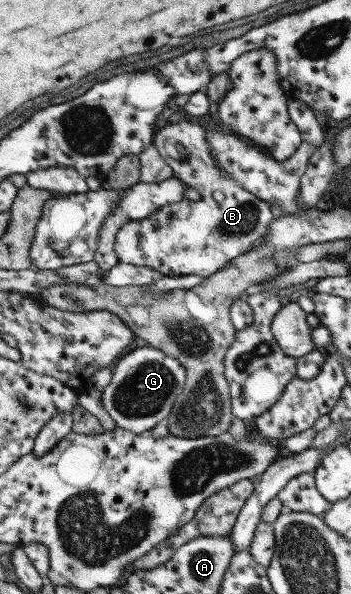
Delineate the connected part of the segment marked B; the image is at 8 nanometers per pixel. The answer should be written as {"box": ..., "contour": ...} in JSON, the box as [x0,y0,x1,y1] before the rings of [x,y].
{"box":[114,120,274,279],"contour":[[[188,120],[161,124],[155,147],[173,168],[174,176],[201,195],[199,201],[180,201],[146,218],[125,224],[114,243],[121,263],[147,266],[168,277],[198,275],[205,279],[230,265],[233,259],[263,240],[274,220],[266,200],[248,192],[217,166],[205,127]]]}

